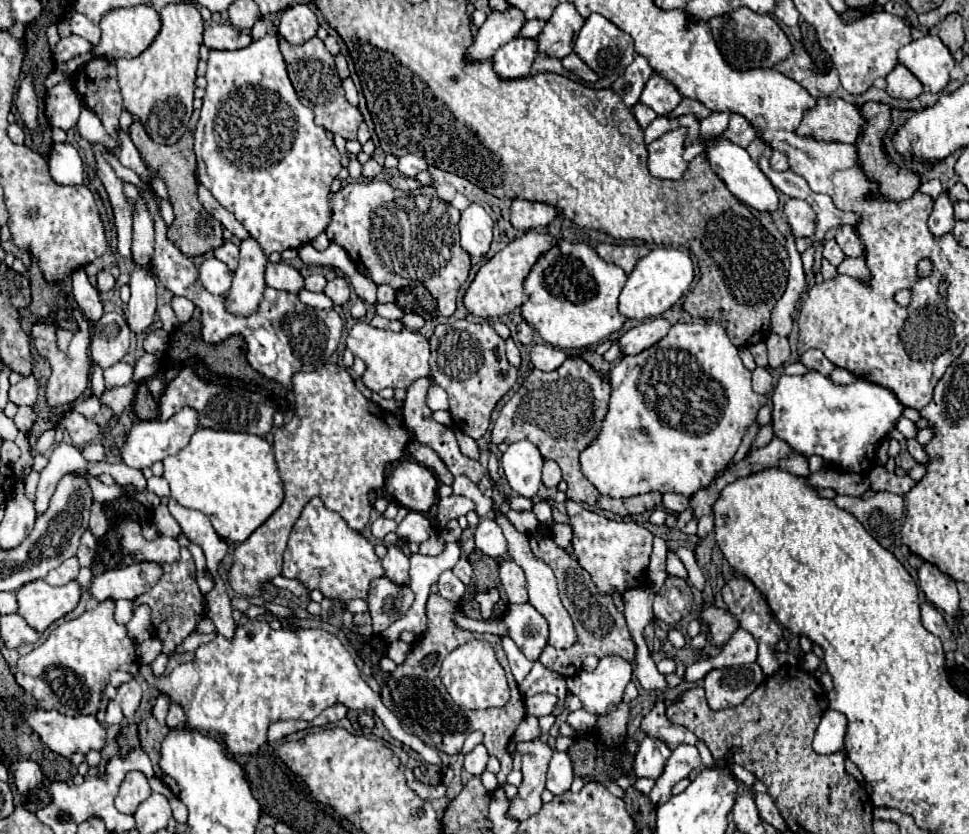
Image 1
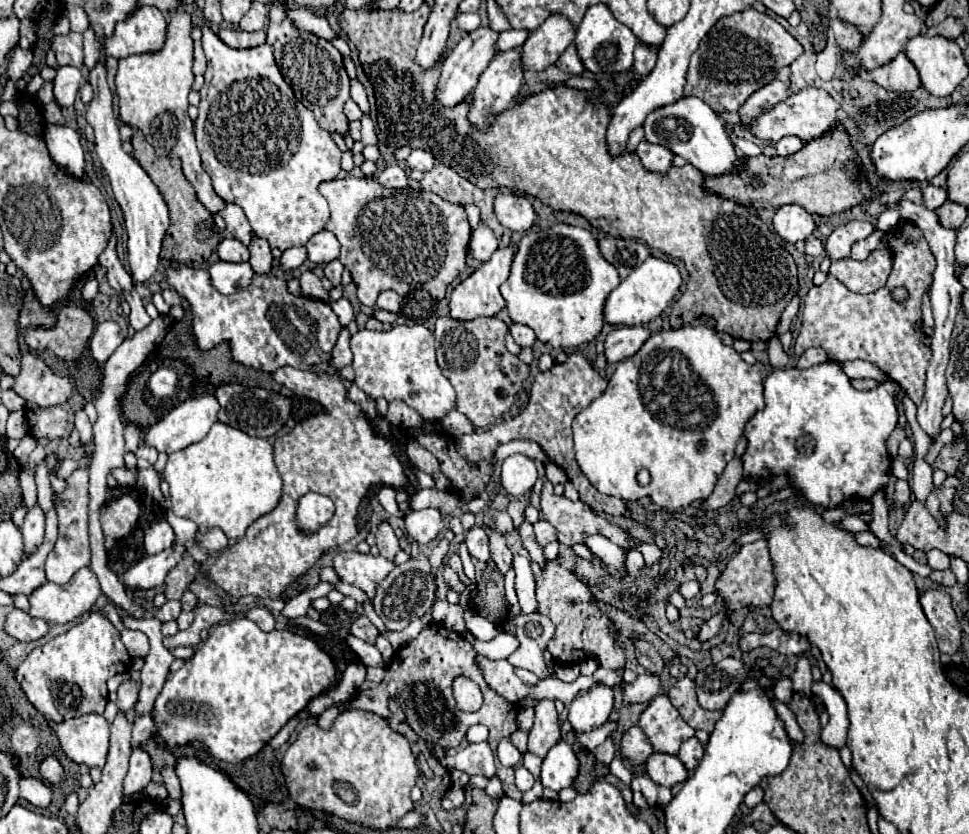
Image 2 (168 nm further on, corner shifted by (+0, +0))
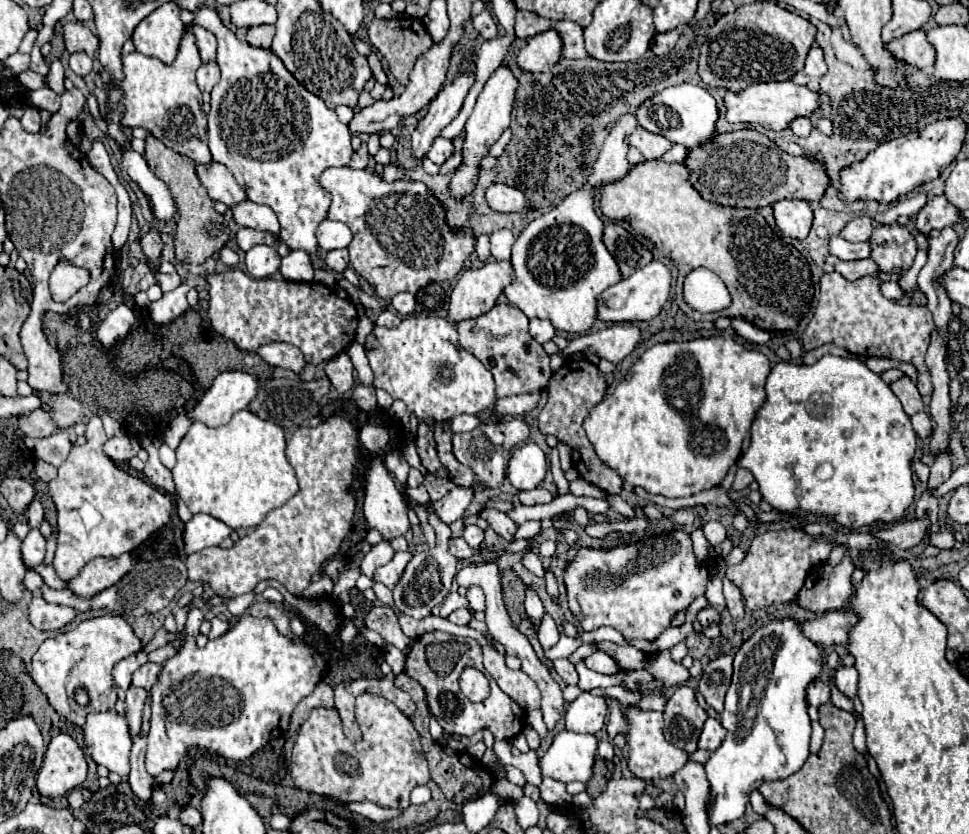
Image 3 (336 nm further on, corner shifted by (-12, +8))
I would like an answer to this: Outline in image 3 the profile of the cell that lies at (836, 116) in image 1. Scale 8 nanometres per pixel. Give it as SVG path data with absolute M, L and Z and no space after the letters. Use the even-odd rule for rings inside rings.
M782 81L782 83L756 83L744 89L740 95L726 91L724 105L728 107L726 115L730 123L746 121L746 123L754 123L766 129L780 131L780 129L790 127L790 123L796 117L812 117L812 113L816 113L822 107L822 101L820 101L818 91L796 85L792 81Z

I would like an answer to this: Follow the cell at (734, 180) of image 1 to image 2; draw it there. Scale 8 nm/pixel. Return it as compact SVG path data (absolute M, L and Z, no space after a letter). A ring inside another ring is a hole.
M682 97L672 105L652 111L644 121L644 139L648 143L662 143L674 155L684 157L704 175L724 175L732 169L742 169L740 157L734 153L730 137L718 115L698 97ZM668 121L674 121L672 125Z

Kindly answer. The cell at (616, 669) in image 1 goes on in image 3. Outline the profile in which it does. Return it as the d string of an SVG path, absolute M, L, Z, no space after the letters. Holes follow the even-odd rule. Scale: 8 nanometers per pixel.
M582 693L566 711L566 729L576 733L596 733L604 727L606 715L608 703L604 697Z

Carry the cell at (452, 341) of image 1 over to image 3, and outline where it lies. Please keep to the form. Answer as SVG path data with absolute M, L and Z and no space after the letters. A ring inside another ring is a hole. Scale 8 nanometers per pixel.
M496 305L488 313L456 323L458 345L472 353L492 373L496 397L536 393L546 387L552 369L550 355L528 333L528 317L514 305Z

